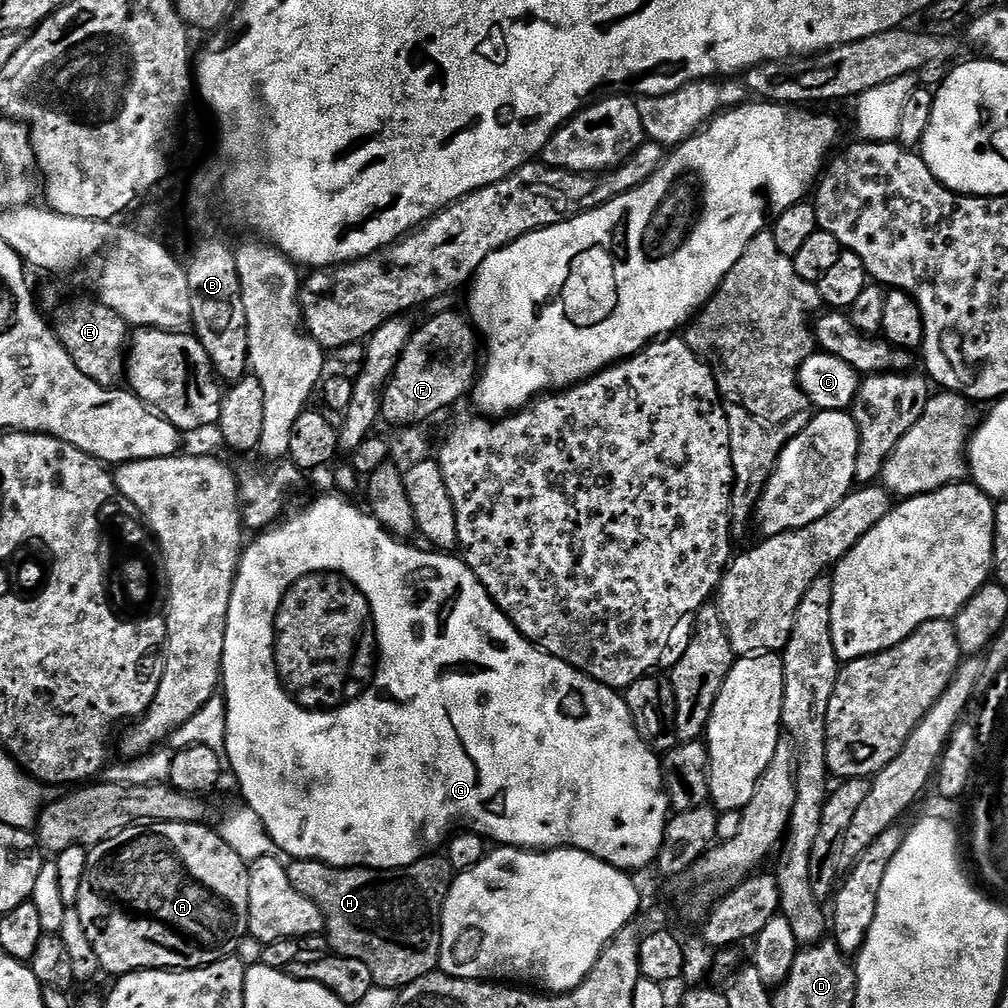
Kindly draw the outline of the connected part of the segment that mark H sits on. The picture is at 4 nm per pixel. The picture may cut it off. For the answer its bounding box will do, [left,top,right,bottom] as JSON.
[287,854,454,989]

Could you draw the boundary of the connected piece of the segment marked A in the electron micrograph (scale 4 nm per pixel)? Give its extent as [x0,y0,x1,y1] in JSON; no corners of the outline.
[75,822,250,978]

